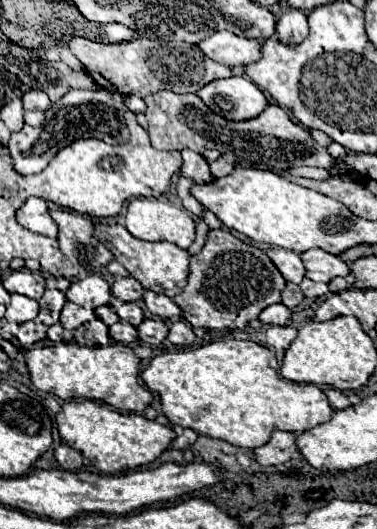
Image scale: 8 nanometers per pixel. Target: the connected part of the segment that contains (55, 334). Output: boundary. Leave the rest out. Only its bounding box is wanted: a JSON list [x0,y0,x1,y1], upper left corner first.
[46,324,72,342]

